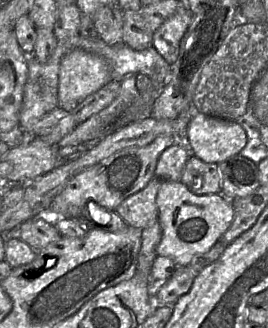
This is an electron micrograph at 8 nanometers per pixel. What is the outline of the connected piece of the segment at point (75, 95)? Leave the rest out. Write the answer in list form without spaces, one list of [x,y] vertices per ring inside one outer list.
[[[75,49],[61,60],[59,69],[58,106],[68,112],[74,111],[88,96],[99,91],[111,80],[110,67],[100,56]]]

